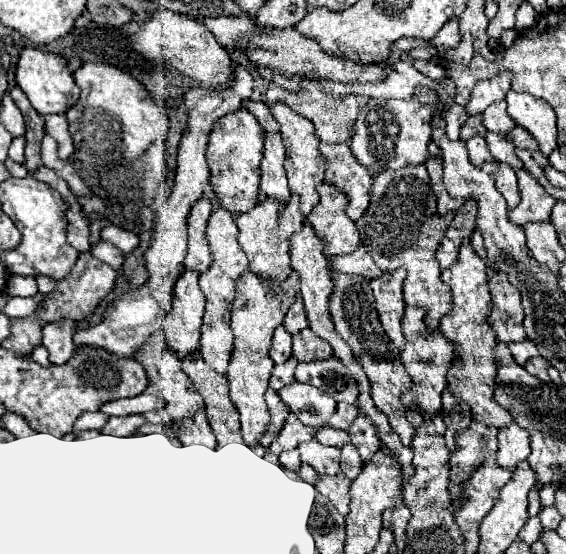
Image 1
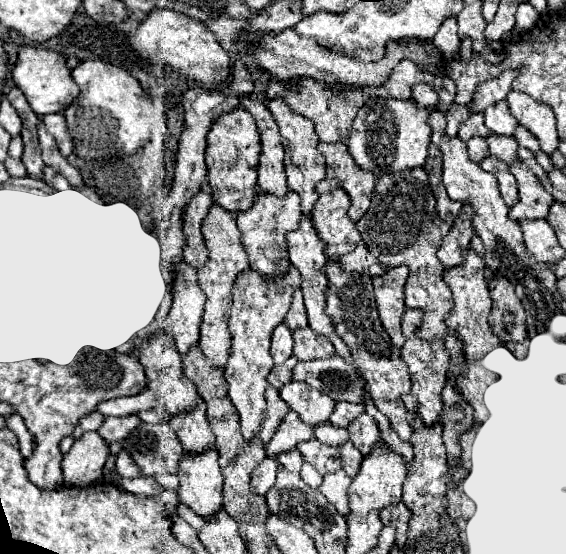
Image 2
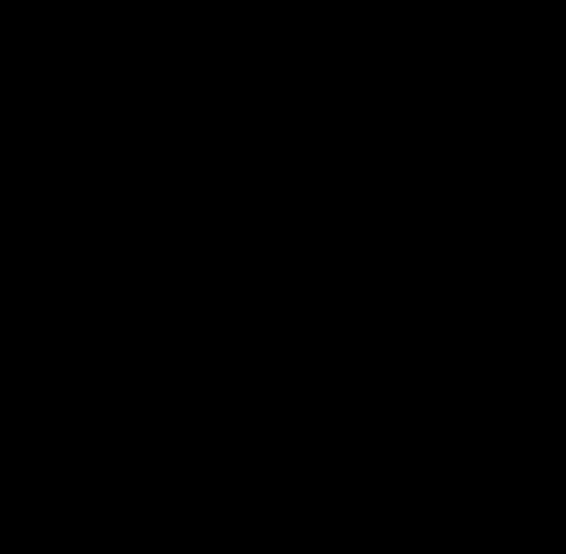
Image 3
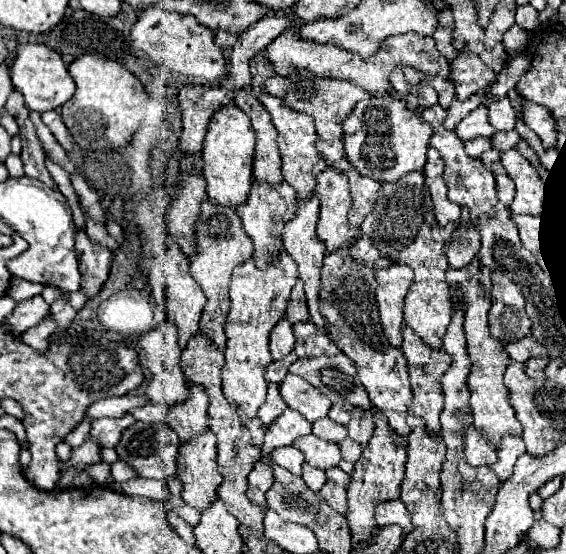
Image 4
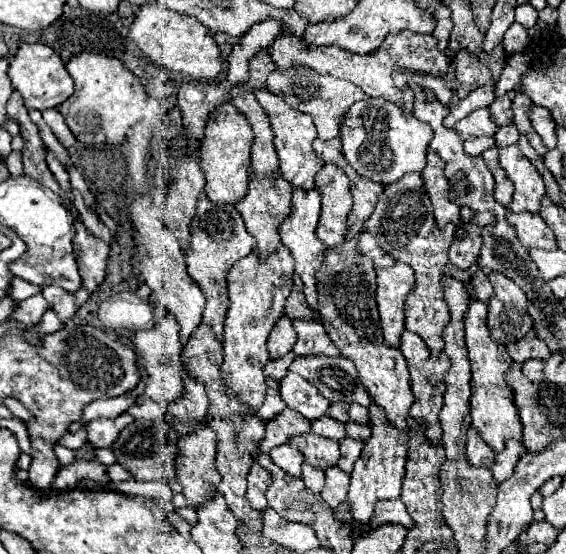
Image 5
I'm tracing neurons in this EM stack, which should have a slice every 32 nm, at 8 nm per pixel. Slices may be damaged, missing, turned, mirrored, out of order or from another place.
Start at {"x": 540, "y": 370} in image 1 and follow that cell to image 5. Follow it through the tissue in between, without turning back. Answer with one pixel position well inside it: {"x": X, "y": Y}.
{"x": 534, "y": 368}

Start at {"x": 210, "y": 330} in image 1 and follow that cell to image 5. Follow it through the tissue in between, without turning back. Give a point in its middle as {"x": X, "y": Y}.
{"x": 219, "y": 240}

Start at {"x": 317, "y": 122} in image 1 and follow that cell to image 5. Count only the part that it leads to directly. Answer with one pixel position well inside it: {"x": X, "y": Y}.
{"x": 328, "y": 100}

